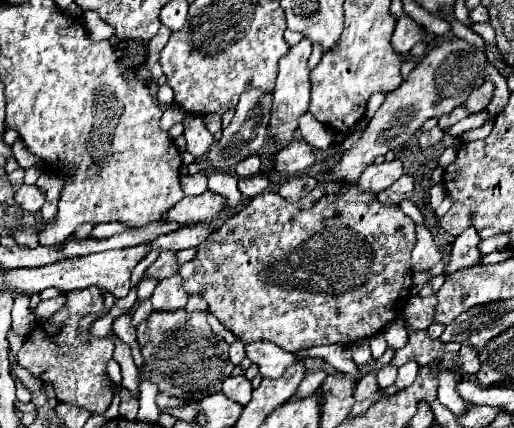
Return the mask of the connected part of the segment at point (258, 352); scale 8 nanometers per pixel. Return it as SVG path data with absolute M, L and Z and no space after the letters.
M248 342L246 346L246 354L248 358L258 364L260 374L264 378L278 378L284 374L284 370L296 362L296 356L278 348L274 342Z

